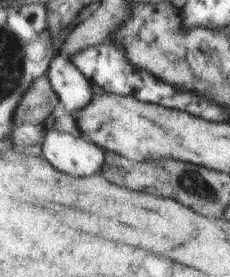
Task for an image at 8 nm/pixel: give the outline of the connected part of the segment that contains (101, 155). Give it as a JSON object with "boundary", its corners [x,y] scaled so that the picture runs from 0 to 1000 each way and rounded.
{"boundary":[[[222,466],[183,516],[187,552],[278,625],[330,639],[400,639],[465,588],[465,545],[365,495]]]}

